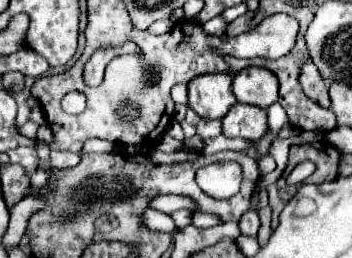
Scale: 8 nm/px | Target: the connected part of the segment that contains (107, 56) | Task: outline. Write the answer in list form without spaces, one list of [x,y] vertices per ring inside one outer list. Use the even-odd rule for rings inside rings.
[[[126,42],[122,48],[108,48],[108,50],[98,50],[86,64],[84,68],[84,82],[88,86],[98,86],[104,78],[104,70],[106,64],[114,58],[114,56],[120,56],[120,54],[136,54],[138,50],[134,48],[132,42]]]

